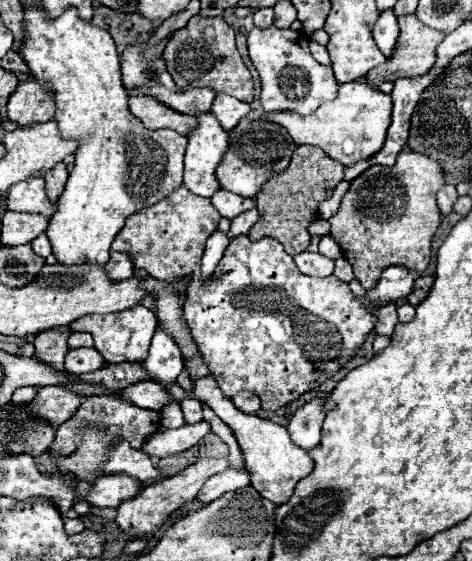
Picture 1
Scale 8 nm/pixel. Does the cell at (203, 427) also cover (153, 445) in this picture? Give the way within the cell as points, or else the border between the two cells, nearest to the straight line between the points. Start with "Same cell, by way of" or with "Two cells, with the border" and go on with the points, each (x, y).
Same cell, by way of (184, 432)

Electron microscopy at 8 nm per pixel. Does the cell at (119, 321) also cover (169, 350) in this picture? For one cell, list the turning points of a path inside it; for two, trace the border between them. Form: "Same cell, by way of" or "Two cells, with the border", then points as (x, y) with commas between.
Two cells, with the border (142, 363), (148, 357), (149, 347), (152, 338), (154, 337), (156, 330), (160, 326)

